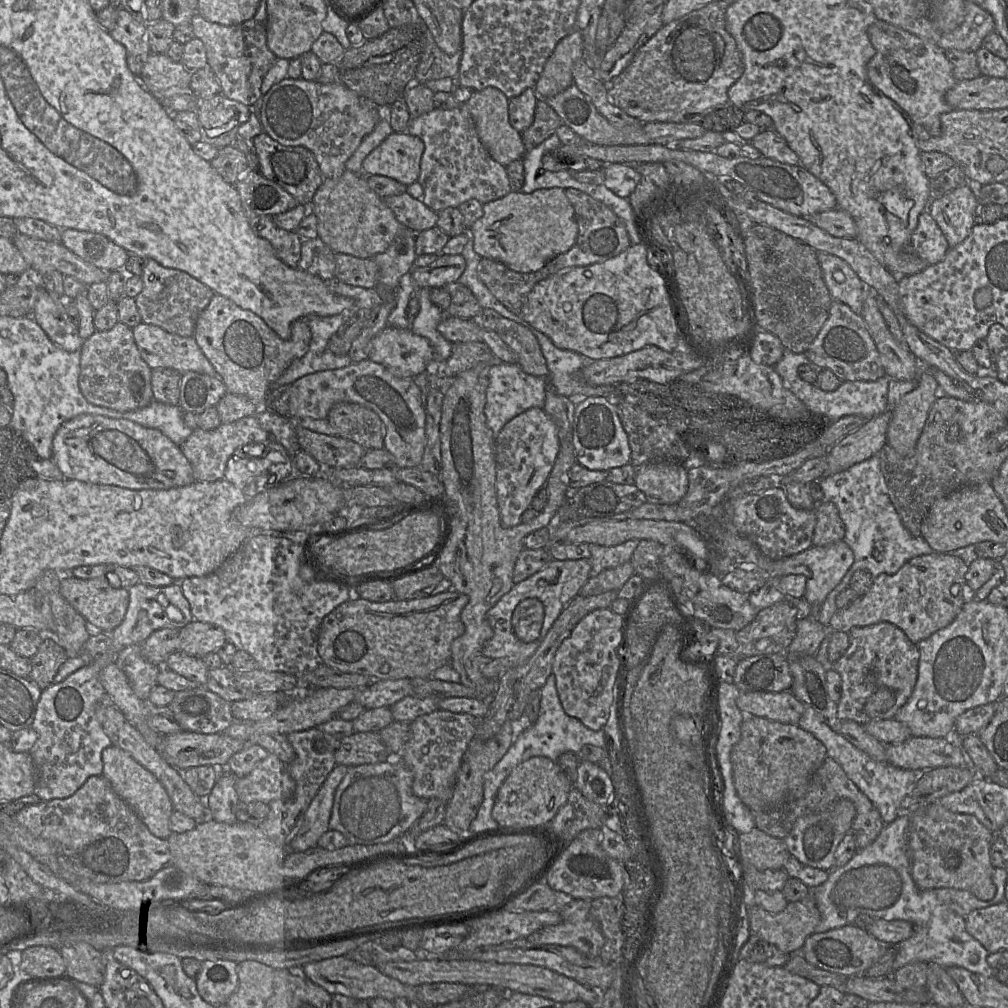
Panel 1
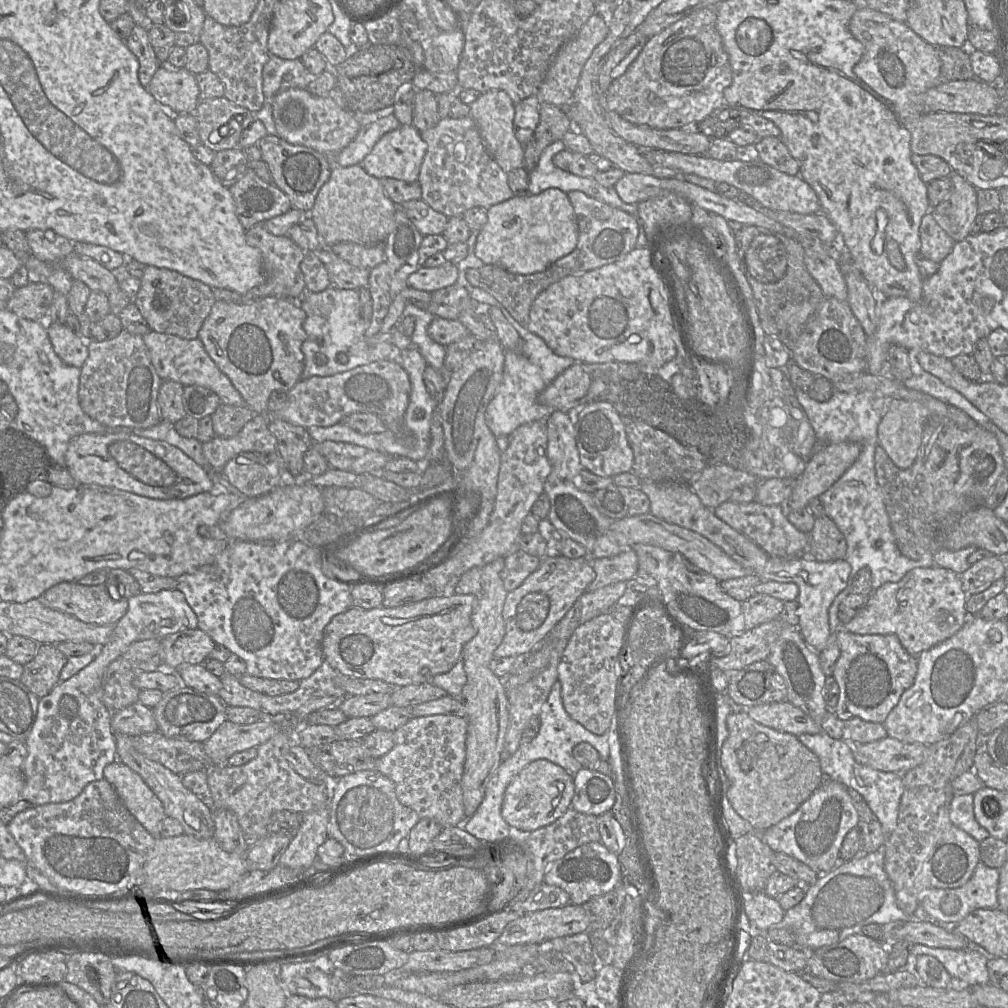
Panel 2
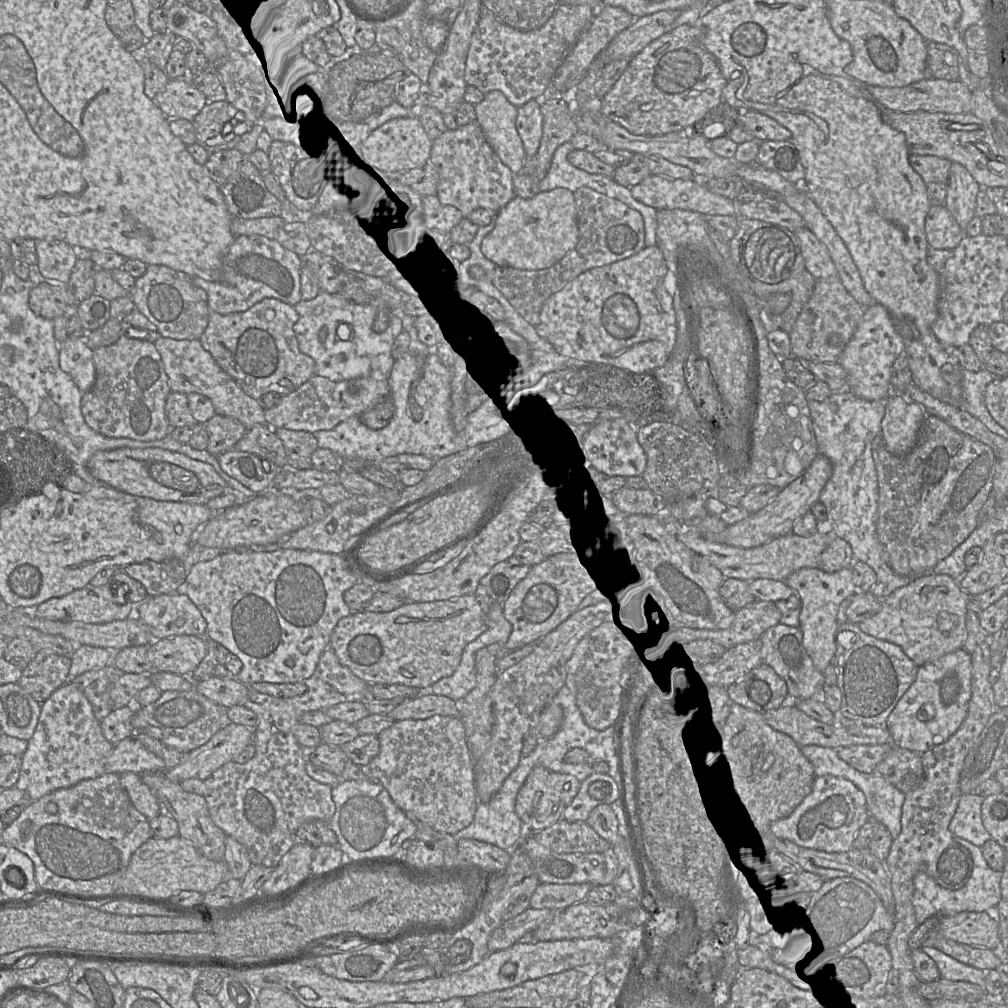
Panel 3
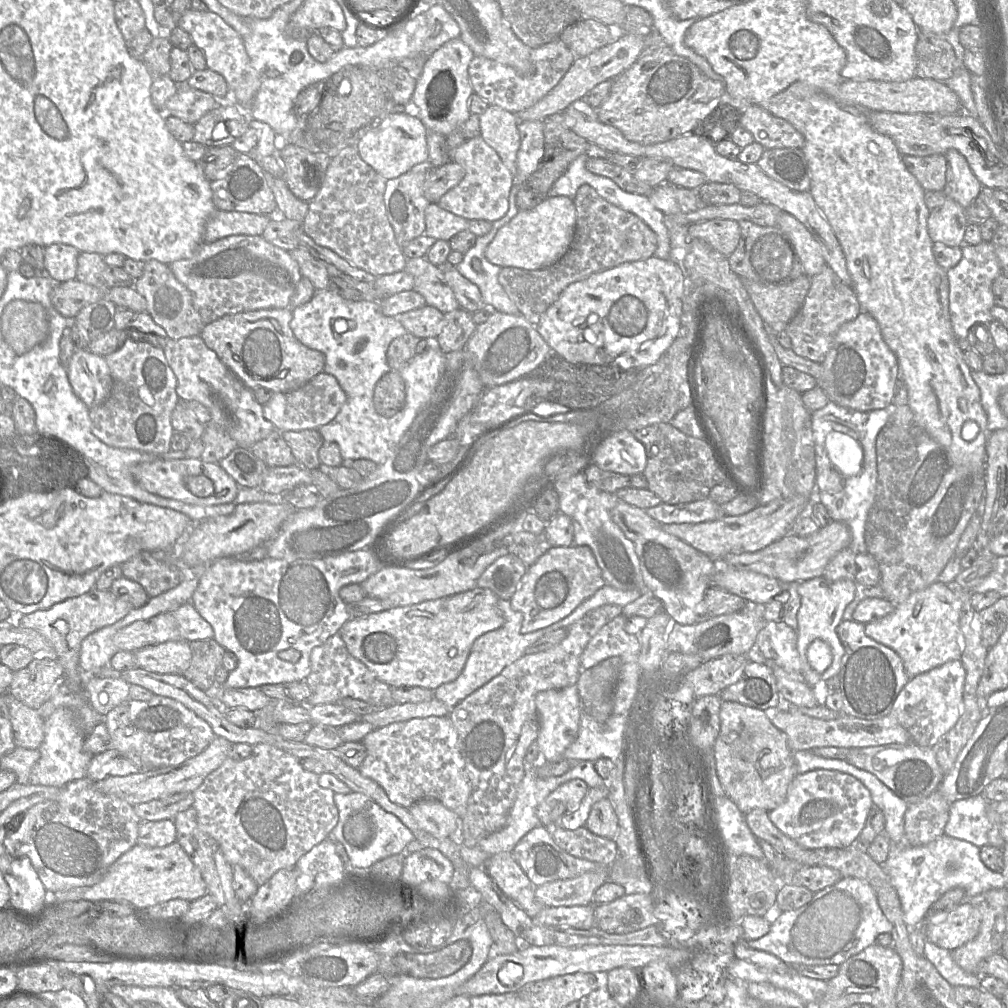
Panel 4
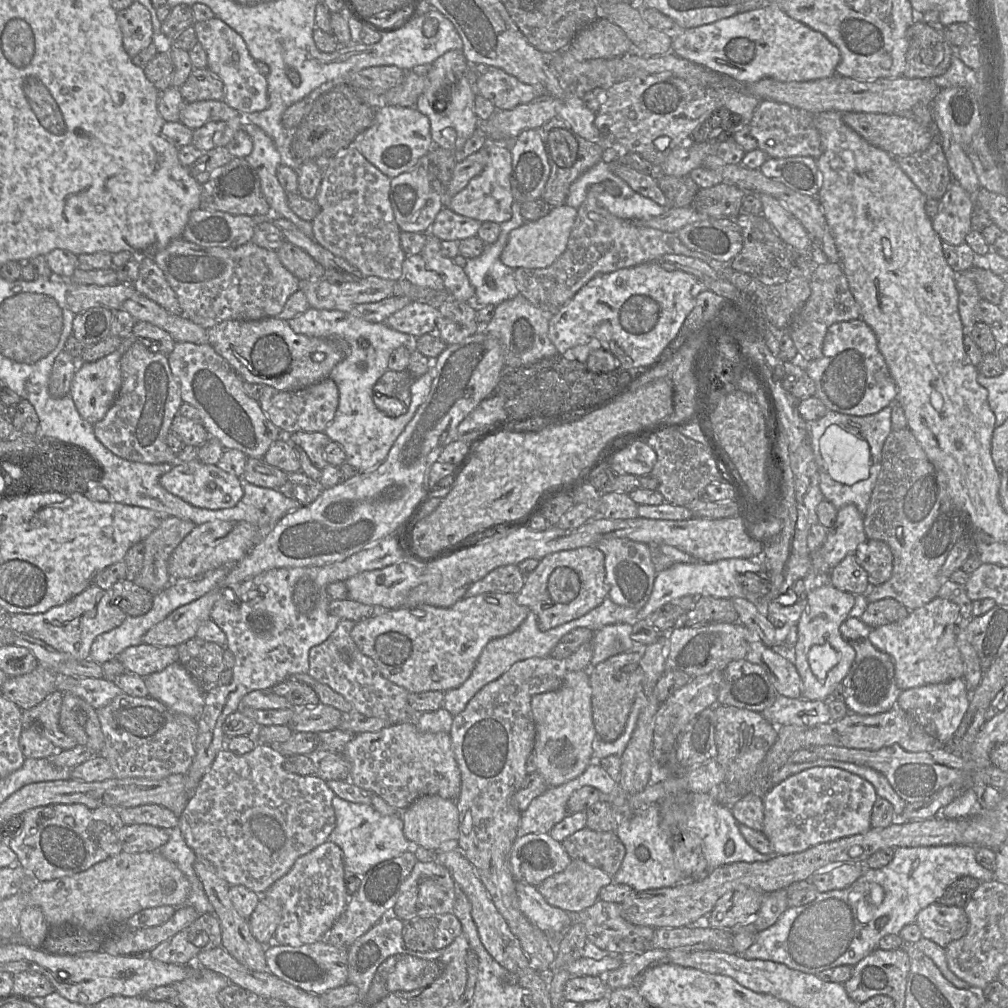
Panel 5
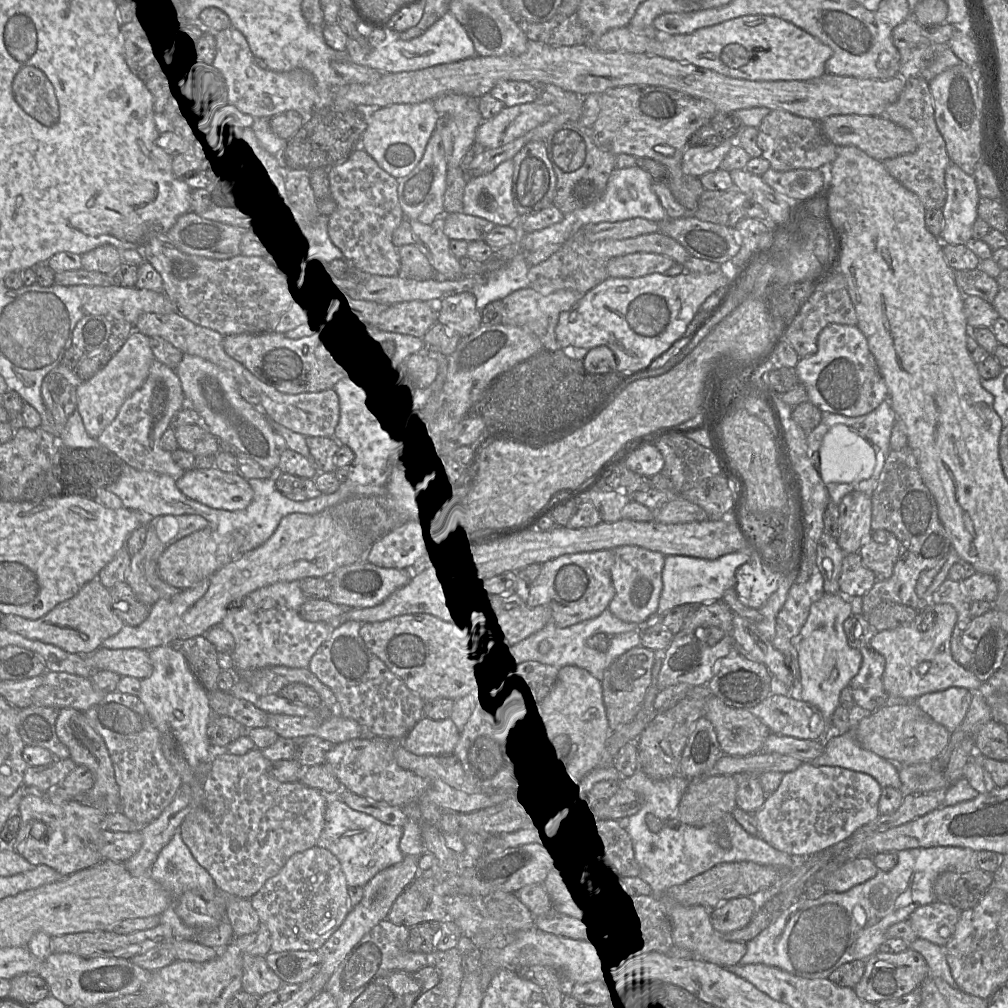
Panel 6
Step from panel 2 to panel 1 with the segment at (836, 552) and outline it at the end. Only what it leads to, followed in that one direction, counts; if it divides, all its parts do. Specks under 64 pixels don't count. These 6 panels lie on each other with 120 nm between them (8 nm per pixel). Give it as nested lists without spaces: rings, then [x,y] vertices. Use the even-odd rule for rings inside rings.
[[[823,500],[818,504],[815,503],[815,511],[817,520],[812,538],[813,546],[826,546],[843,540],[845,525],[836,505]]]

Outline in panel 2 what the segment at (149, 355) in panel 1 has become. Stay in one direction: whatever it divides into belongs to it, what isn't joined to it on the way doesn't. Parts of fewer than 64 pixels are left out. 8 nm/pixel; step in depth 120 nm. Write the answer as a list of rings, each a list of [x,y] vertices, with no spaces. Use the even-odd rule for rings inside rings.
[[[151,330],[143,336],[143,341],[149,351],[151,362],[162,380],[173,380],[183,386],[202,386],[216,393],[223,404],[239,407],[247,406],[231,380],[210,358],[199,338],[183,339],[176,335]]]

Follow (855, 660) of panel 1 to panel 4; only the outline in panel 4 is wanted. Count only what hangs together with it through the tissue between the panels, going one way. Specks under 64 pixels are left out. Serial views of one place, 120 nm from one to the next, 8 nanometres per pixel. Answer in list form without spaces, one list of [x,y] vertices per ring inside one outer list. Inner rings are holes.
[[[842,620],[836,627],[845,648],[838,673],[842,713],[860,719],[878,719],[890,714],[897,696],[910,677],[901,657],[894,650],[866,636],[865,625],[854,620]]]

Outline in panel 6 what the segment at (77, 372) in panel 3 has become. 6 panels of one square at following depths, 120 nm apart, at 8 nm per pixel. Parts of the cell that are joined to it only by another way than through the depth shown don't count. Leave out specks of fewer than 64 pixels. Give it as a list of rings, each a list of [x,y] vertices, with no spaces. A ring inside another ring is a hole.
[[[134,330],[108,364],[92,378],[82,381],[77,388],[77,410],[89,436],[97,439],[112,423],[123,403],[145,382],[154,361],[149,338]]]

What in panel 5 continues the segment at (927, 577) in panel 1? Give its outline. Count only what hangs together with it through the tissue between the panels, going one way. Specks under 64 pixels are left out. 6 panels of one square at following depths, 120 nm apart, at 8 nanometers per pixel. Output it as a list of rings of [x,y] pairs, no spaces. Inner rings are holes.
[[[936,597],[928,604],[910,611],[905,619],[871,630],[870,642],[892,658],[896,684],[902,691],[964,677],[965,665],[956,641],[959,609],[957,604]]]

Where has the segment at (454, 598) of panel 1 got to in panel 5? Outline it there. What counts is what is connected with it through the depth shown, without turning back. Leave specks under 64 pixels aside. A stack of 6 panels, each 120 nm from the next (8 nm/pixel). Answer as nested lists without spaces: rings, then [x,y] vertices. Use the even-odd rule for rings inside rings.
[[[486,592],[464,597],[449,608],[427,604],[410,608],[380,610],[373,616],[356,622],[351,638],[358,649],[371,658],[383,677],[409,692],[447,691],[462,685],[471,675],[475,664],[489,641],[514,632],[531,611],[519,605],[516,595]]]

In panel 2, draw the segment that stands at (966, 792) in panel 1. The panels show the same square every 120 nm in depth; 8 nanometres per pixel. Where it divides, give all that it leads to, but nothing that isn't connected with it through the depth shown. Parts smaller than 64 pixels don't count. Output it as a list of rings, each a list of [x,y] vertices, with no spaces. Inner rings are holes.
[[[973,794],[955,795],[950,804],[950,820],[956,827],[981,842],[990,834],[975,819],[973,808]]]

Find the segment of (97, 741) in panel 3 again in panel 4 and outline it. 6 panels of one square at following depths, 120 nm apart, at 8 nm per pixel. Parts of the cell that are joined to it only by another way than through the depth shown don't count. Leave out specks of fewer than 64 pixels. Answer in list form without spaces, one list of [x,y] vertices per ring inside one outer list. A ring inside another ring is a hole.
[[[68,708],[56,709],[44,720],[44,733],[44,741],[38,749],[40,757],[31,770],[28,783],[62,788],[71,781],[85,778],[94,755],[84,749],[86,736],[81,731],[74,713]]]

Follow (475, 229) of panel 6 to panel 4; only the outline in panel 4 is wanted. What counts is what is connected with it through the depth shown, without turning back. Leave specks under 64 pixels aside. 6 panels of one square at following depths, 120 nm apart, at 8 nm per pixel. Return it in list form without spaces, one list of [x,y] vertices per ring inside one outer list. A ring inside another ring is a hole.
[[[429,203],[425,209],[424,234],[436,240],[449,241],[455,234],[468,230],[469,220]]]

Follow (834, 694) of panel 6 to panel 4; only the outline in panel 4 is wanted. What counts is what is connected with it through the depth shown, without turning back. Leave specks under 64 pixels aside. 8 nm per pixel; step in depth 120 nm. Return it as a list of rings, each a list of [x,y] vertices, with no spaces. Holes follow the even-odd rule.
[[[819,576],[798,582],[797,591],[801,597],[801,606],[797,613],[797,650],[801,675],[809,686],[821,691],[824,683],[840,671],[845,648],[836,633],[836,627],[842,621],[846,606],[860,592],[860,587],[852,579],[830,581]]]

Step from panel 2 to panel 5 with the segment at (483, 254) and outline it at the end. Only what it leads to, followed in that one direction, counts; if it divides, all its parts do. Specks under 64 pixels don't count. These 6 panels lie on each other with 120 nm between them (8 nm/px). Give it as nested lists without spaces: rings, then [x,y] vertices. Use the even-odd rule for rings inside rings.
[[[564,204],[553,207],[549,214],[533,222],[524,222],[512,230],[500,259],[503,264],[513,269],[540,269],[549,267],[566,249],[569,235],[577,216],[577,209]]]

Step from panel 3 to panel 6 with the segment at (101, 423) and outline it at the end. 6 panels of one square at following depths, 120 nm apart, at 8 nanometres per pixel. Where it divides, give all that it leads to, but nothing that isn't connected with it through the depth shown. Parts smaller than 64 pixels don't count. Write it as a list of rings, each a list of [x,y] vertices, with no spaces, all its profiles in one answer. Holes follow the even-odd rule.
[[[154,359],[143,385],[136,390],[121,406],[115,419],[96,439],[98,443],[113,452],[129,466],[147,472],[164,474],[177,480],[185,471],[172,459],[172,453],[161,446],[161,437],[170,427],[172,417],[184,407],[184,393],[176,372]]]

